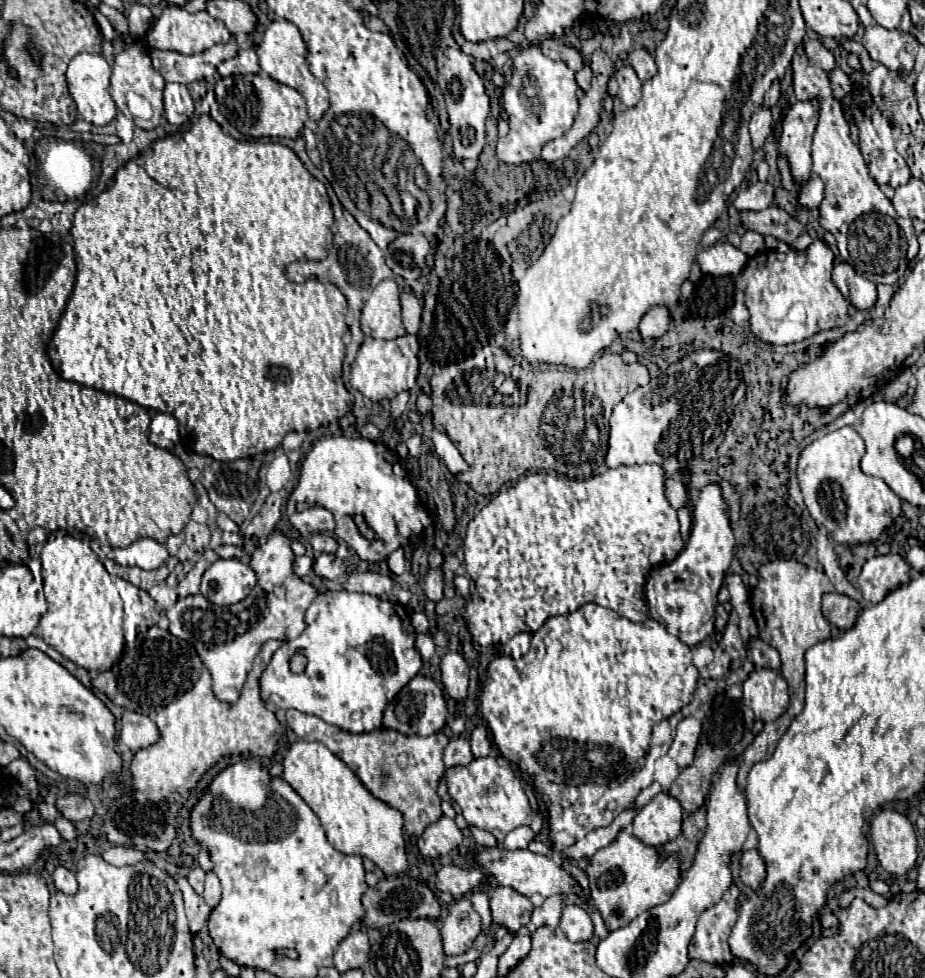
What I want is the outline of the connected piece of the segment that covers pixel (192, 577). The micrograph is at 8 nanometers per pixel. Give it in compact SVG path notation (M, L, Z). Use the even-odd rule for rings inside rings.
M201 558L201 560L195 564L195 568L185 576L185 580L179 582L179 586L175 588L175 592L177 592L179 596L199 594L199 582L201 582L201 576L203 576L205 570L207 570L207 560Z

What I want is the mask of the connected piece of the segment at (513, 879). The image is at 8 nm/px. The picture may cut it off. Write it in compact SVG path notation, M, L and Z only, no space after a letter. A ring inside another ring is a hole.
M483 848L477 856L475 856L475 862L479 864L479 866L483 866L485 868L485 872L489 872L493 878L495 878L495 882L497 884L501 884L501 886L511 886L511 888L515 888L517 892L521 892L523 896L527 896L527 898L531 898L533 894L541 894L543 898L549 898L549 896L555 896L555 894L559 894L559 896L575 896L577 900L577 906L581 906L589 916L591 916L591 920L593 920L593 924L595 924L595 934L599 936L599 938L603 938L603 936L607 936L607 928L605 928L605 922L603 922L603 918L601 918L601 914L593 908L593 904L585 898L585 892L583 892L583 888L579 886L579 882L571 876L571 874L567 874L565 870L563 870L563 866L559 866L559 864L555 864L551 858L547 858L547 856L541 856L541 854L535 854L535 852L531 852L531 850L513 850L513 852L509 852L509 850L505 850L505 848Z

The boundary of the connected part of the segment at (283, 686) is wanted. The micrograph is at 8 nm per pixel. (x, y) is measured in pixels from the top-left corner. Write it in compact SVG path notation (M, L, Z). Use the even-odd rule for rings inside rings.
M323 592L307 610L307 628L305 632L283 644L275 654L269 666L261 676L261 698L267 704L283 710L301 710L305 714L313 714L323 718L329 724L335 724L347 732L361 734L373 732L381 726L383 712L389 700L421 670L421 656L415 650L415 632L409 624L403 610L387 600L381 600L371 594L357 592ZM295 652L301 652L307 658L307 666L303 674L293 674L289 668L289 660Z

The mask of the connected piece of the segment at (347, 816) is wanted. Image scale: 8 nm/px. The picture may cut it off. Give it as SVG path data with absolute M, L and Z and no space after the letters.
M303 740L293 744L283 758L283 766L283 780L289 782L319 816L321 826L327 832L327 840L337 850L367 856L383 870L385 876L397 876L409 866L403 838L403 814L371 796L355 772L347 768L347 764L343 764L343 760L339 760L325 744Z

